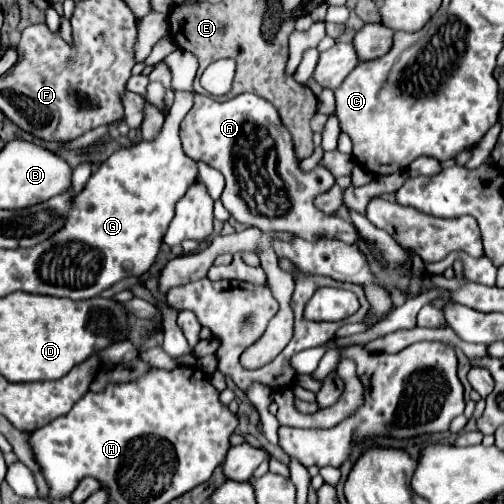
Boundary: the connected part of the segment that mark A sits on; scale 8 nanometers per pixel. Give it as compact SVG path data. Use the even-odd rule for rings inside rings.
M194 94L194 106L190 108L190 112L186 114L186 118L180 124L180 140L182 140L182 150L186 152L186 156L190 156L196 162L206 162L210 168L216 168L224 174L226 188L222 194L222 204L226 206L226 210L230 210L232 218L236 218L238 222L256 226L262 230L294 232L296 236L302 236L304 240L316 240L320 236L336 238L342 242L360 240L360 234L354 228L354 224L338 216L328 216L312 204L314 196L323 194L328 191L328 188L332 188L335 178L326 168L314 168L312 172L302 172L298 168L300 162L294 156L292 136L282 126L276 108L268 100L256 94L240 94L226 102L218 102L208 96Z

